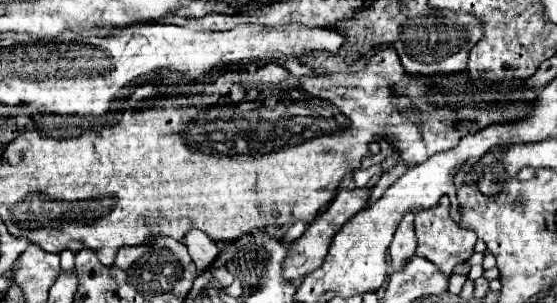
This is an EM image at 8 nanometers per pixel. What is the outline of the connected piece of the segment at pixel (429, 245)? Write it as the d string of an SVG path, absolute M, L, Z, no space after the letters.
M444 195L440 200L439 205L415 213L415 233L417 233L417 241L419 241L417 255L435 263L445 275L451 275L451 271L457 263L463 263L473 255L477 235L469 229L463 229L459 223L451 219L450 200L447 195Z

